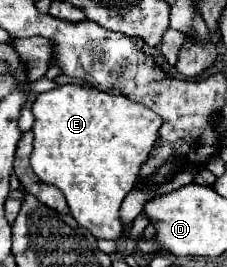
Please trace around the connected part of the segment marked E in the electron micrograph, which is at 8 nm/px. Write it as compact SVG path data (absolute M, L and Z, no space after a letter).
M61 85L53 91L39 93L31 111L35 115L35 125L33 125L35 141L31 153L31 167L35 175L41 181L55 185L63 191L71 215L97 239L117 241L125 237L127 227L119 217L119 207L125 195L139 181L139 171L159 141L159 127L163 123L161 117L153 113L149 107L135 103L127 97L113 97L103 91L87 89L79 85Z

